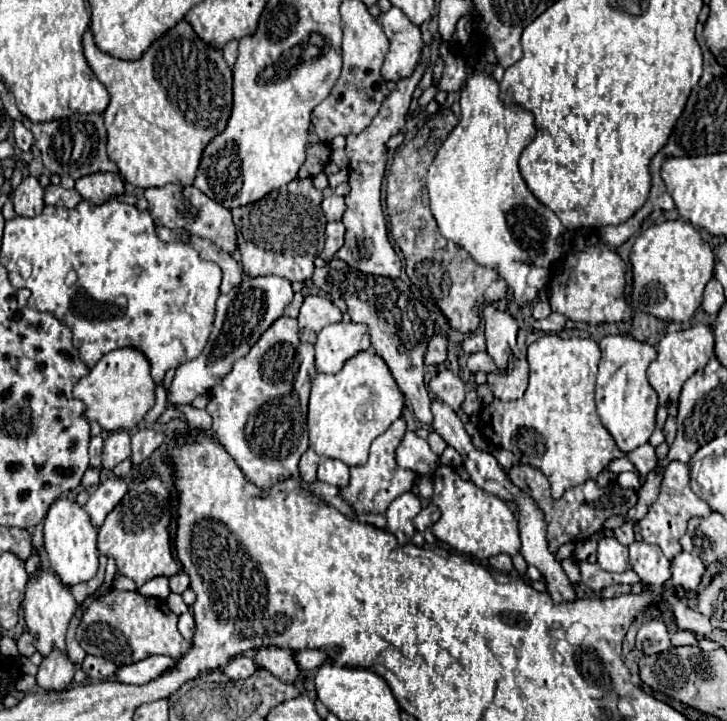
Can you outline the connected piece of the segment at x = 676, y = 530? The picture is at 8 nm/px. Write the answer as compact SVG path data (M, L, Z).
M671 461L669 467L665 469L665 475L663 475L663 485L661 485L659 499L653 503L649 513L639 521L643 541L659 545L661 551L665 553L665 557L673 559L677 553L681 553L679 539L687 529L687 521L691 517L705 517L705 515L711 515L711 509L703 499L699 499L691 491L691 487L689 487L689 467L685 463Z

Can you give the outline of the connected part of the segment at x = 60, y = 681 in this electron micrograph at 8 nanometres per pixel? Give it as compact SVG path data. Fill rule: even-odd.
M53 651L39 665L37 685L45 691L63 691L65 687L71 685L73 675L75 675L73 661L67 655L63 655L59 651Z

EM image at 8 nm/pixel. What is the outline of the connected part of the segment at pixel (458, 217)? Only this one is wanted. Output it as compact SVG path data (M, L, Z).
M471 73L465 89L461 91L459 125L443 141L427 173L429 207L441 235L463 247L481 267L496 269L498 273L506 261L533 263L535 267L549 269L563 255L563 249L559 247L559 235L565 231L563 223L527 189L517 165L521 151L535 139L535 133L533 115L527 109L519 105L505 107L499 101L499 83L495 79L487 73Z

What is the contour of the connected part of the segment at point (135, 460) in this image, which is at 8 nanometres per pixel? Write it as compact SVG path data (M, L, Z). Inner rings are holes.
M139 429L131 437L131 463L133 467L139 467L143 461L149 459L149 455L163 443L163 433L153 429Z

